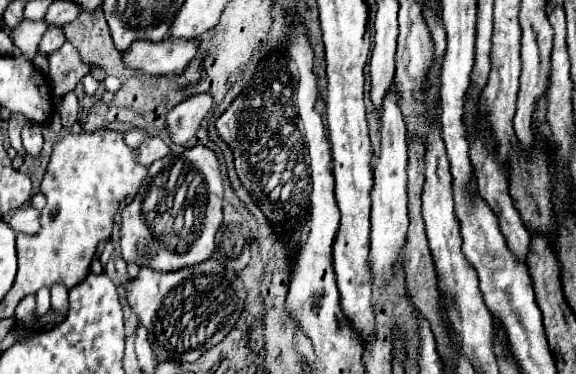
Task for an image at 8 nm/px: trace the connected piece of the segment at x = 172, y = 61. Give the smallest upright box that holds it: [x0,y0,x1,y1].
[125,39,199,75]

